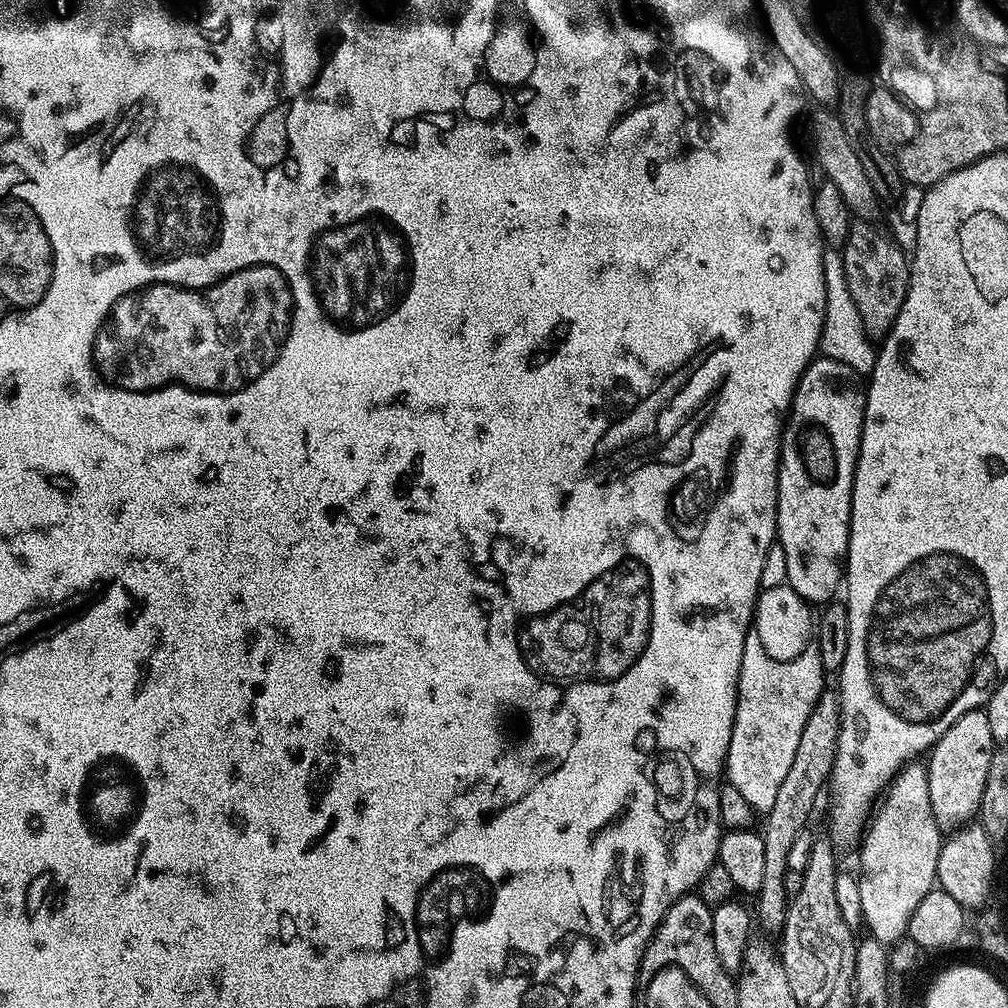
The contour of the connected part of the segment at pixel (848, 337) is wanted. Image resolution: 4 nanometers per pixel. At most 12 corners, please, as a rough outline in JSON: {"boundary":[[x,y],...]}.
{"boundary":[[824,253],[819,351],[871,373],[878,348],[846,286],[844,257]]}

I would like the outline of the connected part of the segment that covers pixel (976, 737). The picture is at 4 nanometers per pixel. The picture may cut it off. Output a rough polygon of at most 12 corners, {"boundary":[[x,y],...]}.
{"boundary":[[984,710],[962,714],[926,760],[941,829],[979,813],[993,751]]}

